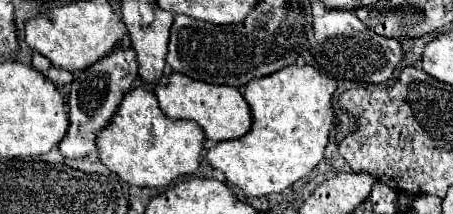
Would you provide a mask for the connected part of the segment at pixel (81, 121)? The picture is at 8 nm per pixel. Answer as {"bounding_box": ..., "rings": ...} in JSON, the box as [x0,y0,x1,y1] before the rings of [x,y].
{"bounding_box":[59,46,139,158],"rings":[[[115,46],[115,50],[111,50],[99,62],[95,62],[89,68],[79,72],[79,76],[71,82],[71,90],[69,90],[69,102],[67,102],[69,128],[67,128],[65,138],[59,144],[59,150],[63,156],[83,158],[83,156],[89,156],[91,152],[95,152],[95,132],[111,120],[123,94],[139,78],[137,70],[139,70],[137,52],[131,46]]]}

